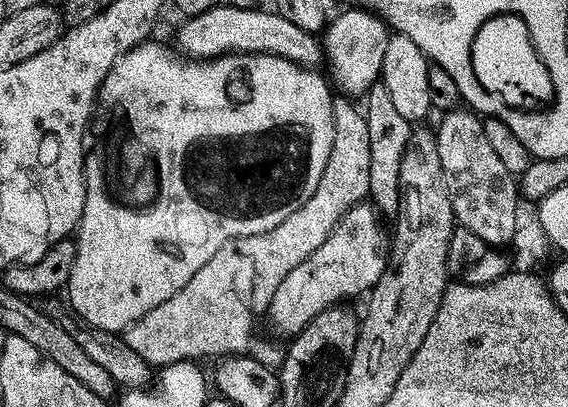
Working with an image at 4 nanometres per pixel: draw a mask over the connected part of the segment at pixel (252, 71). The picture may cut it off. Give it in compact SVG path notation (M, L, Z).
M155 39L141 41L132 47L116 63L104 83L98 88L97 104L100 106L102 122L98 129L98 146L86 158L86 198L84 211L76 230L76 263L72 263L72 275L64 293L70 296L70 305L79 313L81 320L92 329L103 329L121 334L139 321L148 311L160 307L164 299L172 299L180 287L216 255L224 243L239 237L251 237L267 233L288 219L298 208L308 203L316 191L325 165L330 158L334 142L334 98L331 86L313 68L298 65L271 53L226 53L209 60L195 59L183 55L177 48L169 49Z

